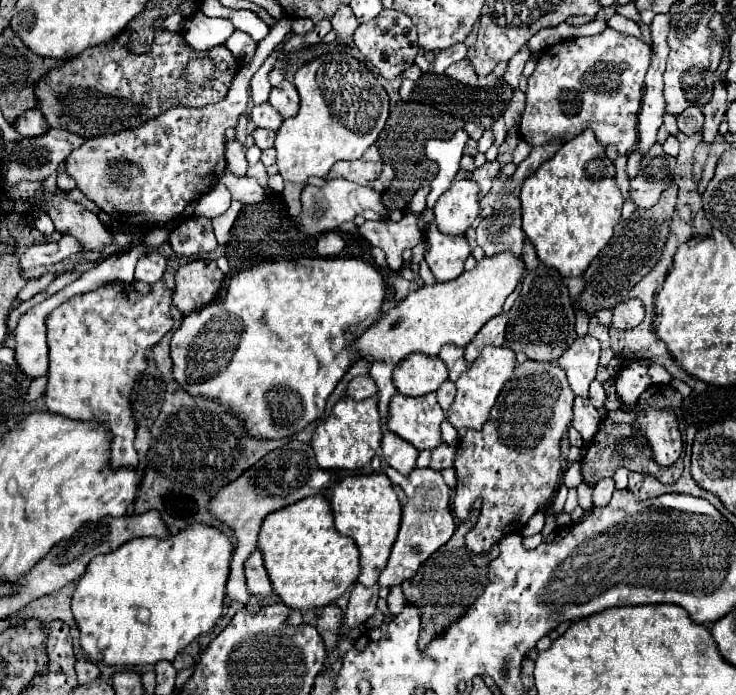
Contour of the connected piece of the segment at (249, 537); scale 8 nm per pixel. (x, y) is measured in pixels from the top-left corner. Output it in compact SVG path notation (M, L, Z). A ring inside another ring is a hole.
M289 441L281 449L267 453L267 457L263 457L263 461L257 461L251 469L247 469L247 473L243 473L235 481L231 481L231 485L225 485L223 489L219 489L219 493L209 501L207 507L209 507L211 515L215 519L219 519L221 523L225 523L235 533L235 539L237 539L233 561L231 561L231 571L229 571L229 579L227 579L227 597L229 599L247 603L249 591L245 585L243 563L257 549L255 539L257 539L263 519L269 513L279 511L291 503L297 503L303 497L315 495L317 491L309 487L309 477L315 469L319 469L319 467L317 467L315 451L311 449L311 445L303 443L303 441Z

